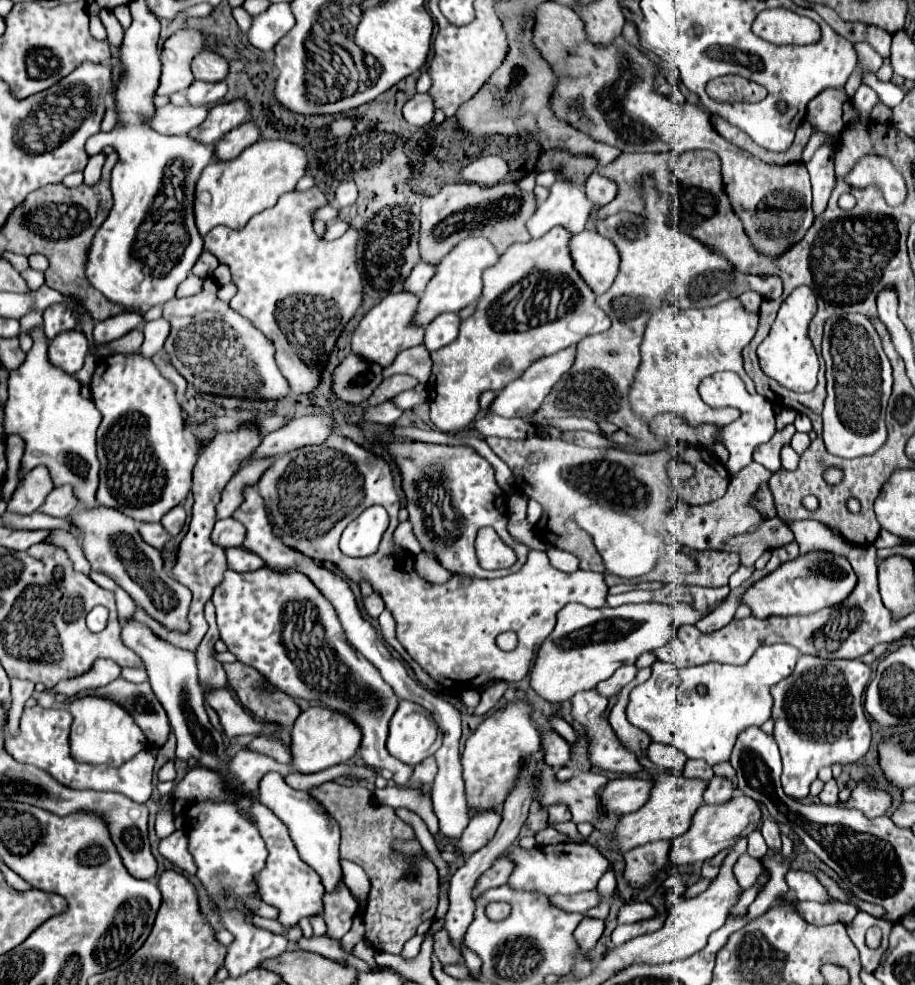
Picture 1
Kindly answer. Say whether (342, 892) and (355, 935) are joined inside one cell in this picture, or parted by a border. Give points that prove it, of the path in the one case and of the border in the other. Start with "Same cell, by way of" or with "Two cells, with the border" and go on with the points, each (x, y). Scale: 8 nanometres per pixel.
Two cells, with the border (340, 940), (349, 932), (349, 929), (351, 929), (352, 927), (354, 916), (356, 916), (356, 914), (359, 912)

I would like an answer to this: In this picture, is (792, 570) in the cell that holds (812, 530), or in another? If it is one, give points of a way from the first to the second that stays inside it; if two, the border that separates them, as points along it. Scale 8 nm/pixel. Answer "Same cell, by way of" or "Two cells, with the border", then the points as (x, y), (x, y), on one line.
Two cells, with the border (800, 554), (805, 554), (812, 550), (827, 550), (831, 553), (844, 555), (845, 557), (848, 557)

